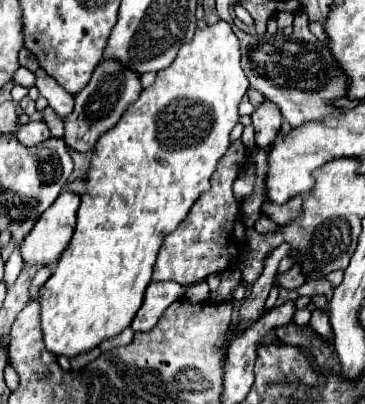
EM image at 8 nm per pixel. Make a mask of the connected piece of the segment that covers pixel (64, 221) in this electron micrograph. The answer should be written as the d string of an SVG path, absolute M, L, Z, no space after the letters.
M62 191L54 205L42 213L34 229L22 243L22 257L26 263L34 265L52 265L58 261L62 251L72 239L76 225L80 195L72 191Z

